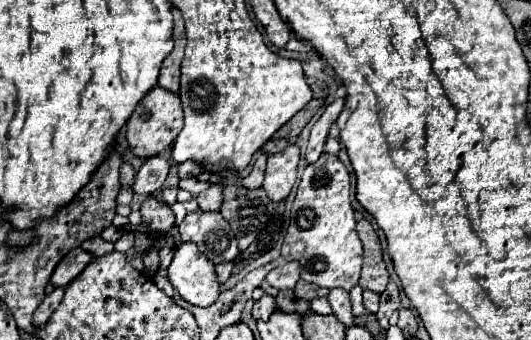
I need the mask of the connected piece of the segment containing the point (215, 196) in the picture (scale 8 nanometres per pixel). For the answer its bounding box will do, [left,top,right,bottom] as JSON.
[196,183,222,211]

